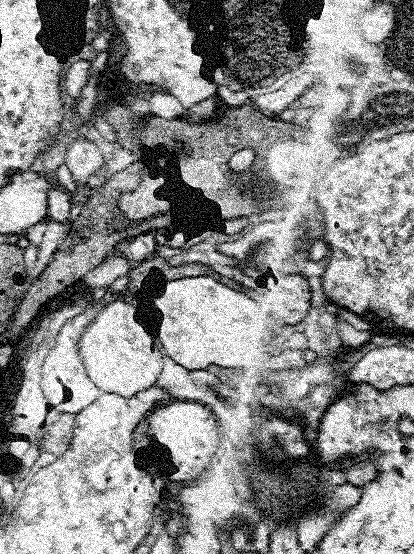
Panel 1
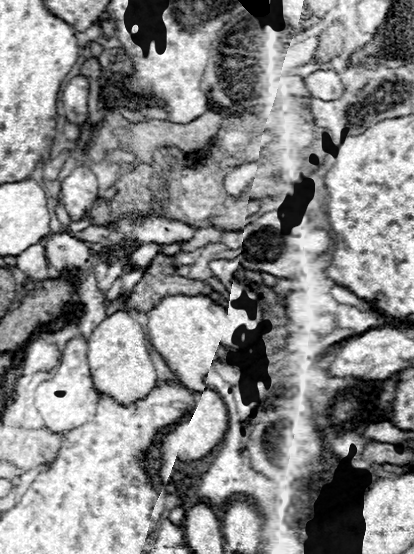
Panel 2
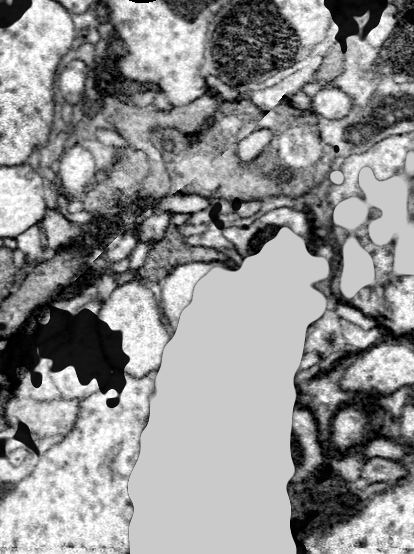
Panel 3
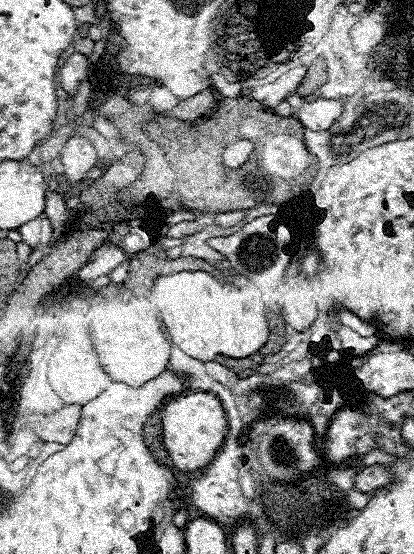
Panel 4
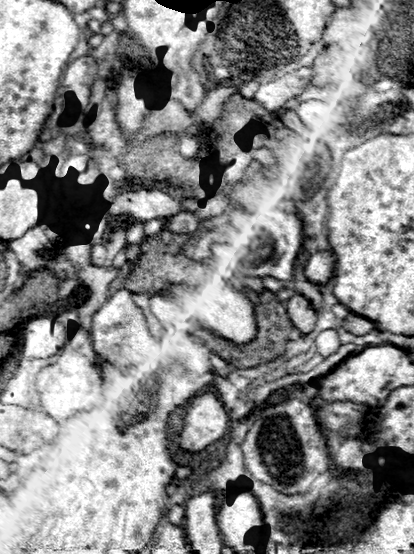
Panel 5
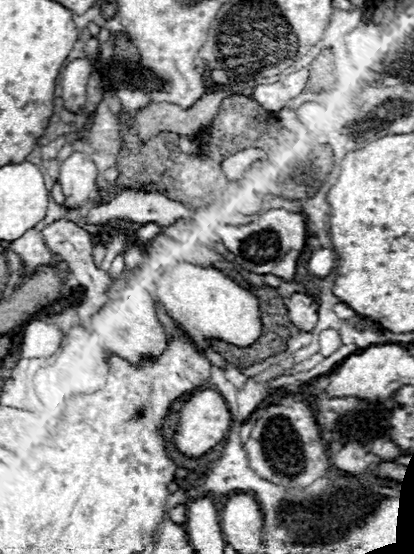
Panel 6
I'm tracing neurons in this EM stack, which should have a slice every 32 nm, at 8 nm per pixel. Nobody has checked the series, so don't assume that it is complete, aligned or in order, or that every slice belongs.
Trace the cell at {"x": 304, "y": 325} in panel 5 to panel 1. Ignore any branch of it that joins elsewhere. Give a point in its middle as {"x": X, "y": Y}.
{"x": 291, "y": 295}

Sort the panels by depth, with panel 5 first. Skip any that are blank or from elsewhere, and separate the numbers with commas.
5, 6, 2, 3, 4, 1

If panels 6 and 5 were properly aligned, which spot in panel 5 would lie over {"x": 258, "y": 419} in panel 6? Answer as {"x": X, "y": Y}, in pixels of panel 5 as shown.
{"x": 256, "y": 420}

